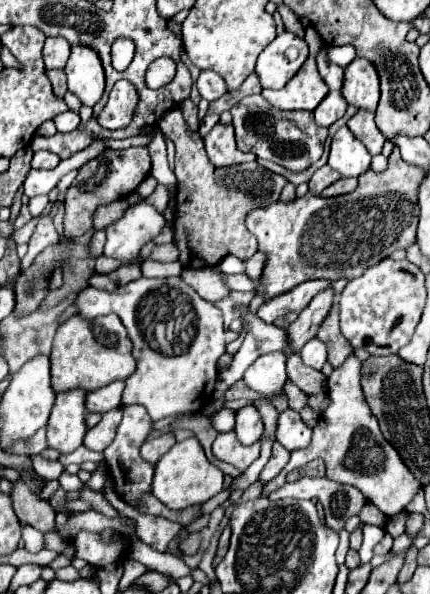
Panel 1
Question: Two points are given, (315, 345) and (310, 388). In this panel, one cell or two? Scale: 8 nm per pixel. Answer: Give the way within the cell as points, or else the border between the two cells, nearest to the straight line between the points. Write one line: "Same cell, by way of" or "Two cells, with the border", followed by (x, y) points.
Two cells, with the border (299, 354), (301, 360), (307, 366), (310, 366), (311, 368), (321, 371)

